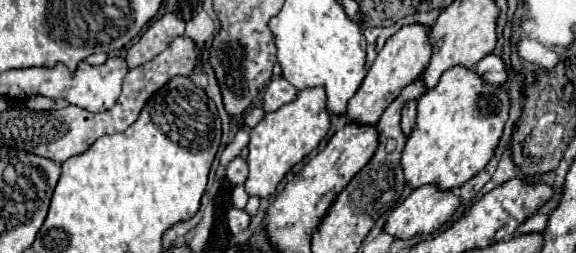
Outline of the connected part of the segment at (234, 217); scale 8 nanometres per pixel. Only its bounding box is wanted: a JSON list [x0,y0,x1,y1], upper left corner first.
[227,209,251,233]

